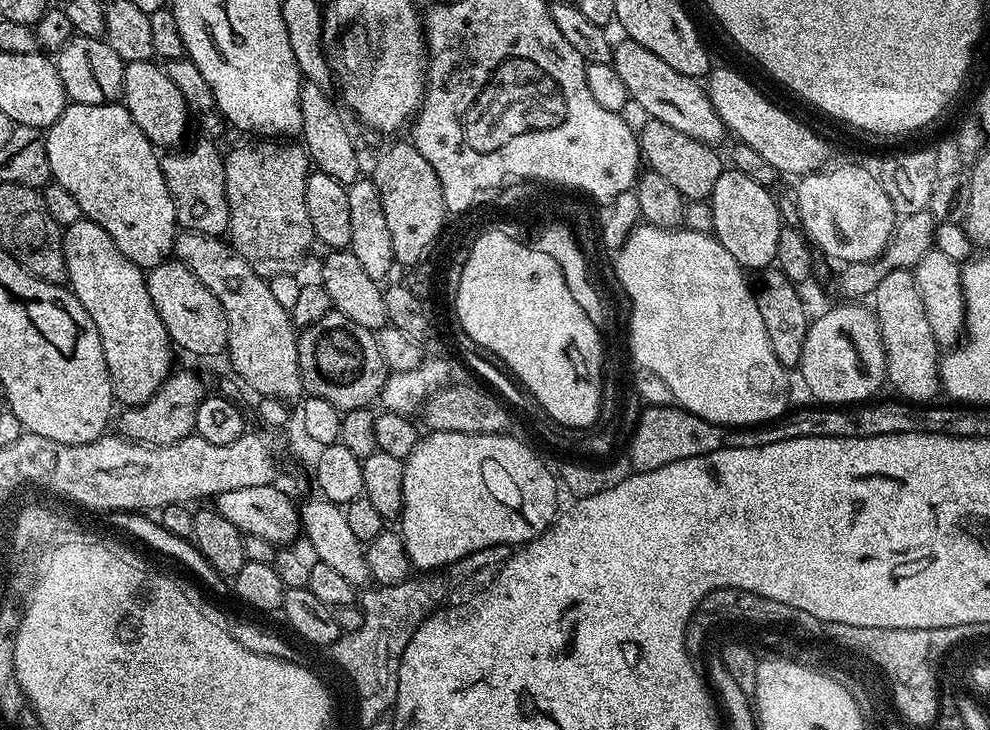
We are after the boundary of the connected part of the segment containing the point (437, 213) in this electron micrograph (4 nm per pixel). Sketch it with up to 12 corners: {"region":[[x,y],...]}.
{"region":[[392,144],[370,176],[396,263],[417,264],[446,217],[434,166]]}

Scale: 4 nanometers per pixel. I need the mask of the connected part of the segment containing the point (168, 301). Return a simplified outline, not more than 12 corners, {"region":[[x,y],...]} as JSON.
{"region":[[181,260],[147,269],[150,302],[177,349],[228,347],[222,306]]}

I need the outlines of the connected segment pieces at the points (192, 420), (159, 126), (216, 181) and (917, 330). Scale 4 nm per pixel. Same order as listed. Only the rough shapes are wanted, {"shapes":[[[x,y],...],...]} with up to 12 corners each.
{"shapes":[[[173,371],[154,398],[125,407],[119,435],[173,444],[196,431],[206,395]],[[159,63],[125,64],[124,109],[152,145],[185,143],[188,103]],[[211,139],[160,165],[185,232],[229,231],[224,156]],[[915,273],[871,295],[887,383],[909,403],[940,392],[940,346]]]}

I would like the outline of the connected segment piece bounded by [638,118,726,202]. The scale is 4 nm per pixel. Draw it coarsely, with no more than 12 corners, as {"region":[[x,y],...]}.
{"region":[[649,119],[651,171],[685,201],[708,200],[726,164],[715,147]]}

